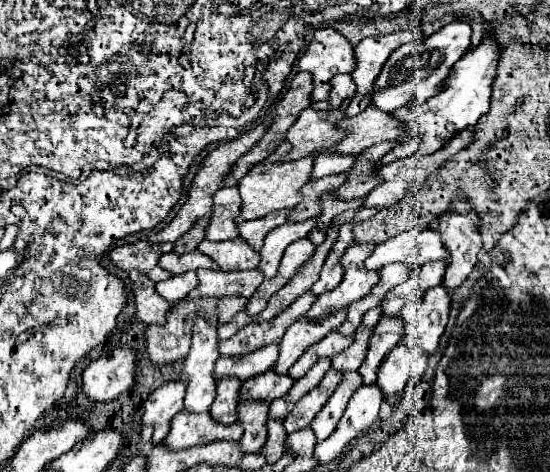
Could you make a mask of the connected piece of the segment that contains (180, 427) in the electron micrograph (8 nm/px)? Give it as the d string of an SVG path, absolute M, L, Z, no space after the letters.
M179 412L171 420L171 430L167 438L163 440L167 450L183 450L197 444L209 444L217 440L239 440L243 434L243 428L235 422L229 426L223 426L215 422L207 412L205 414L193 414L193 412Z

